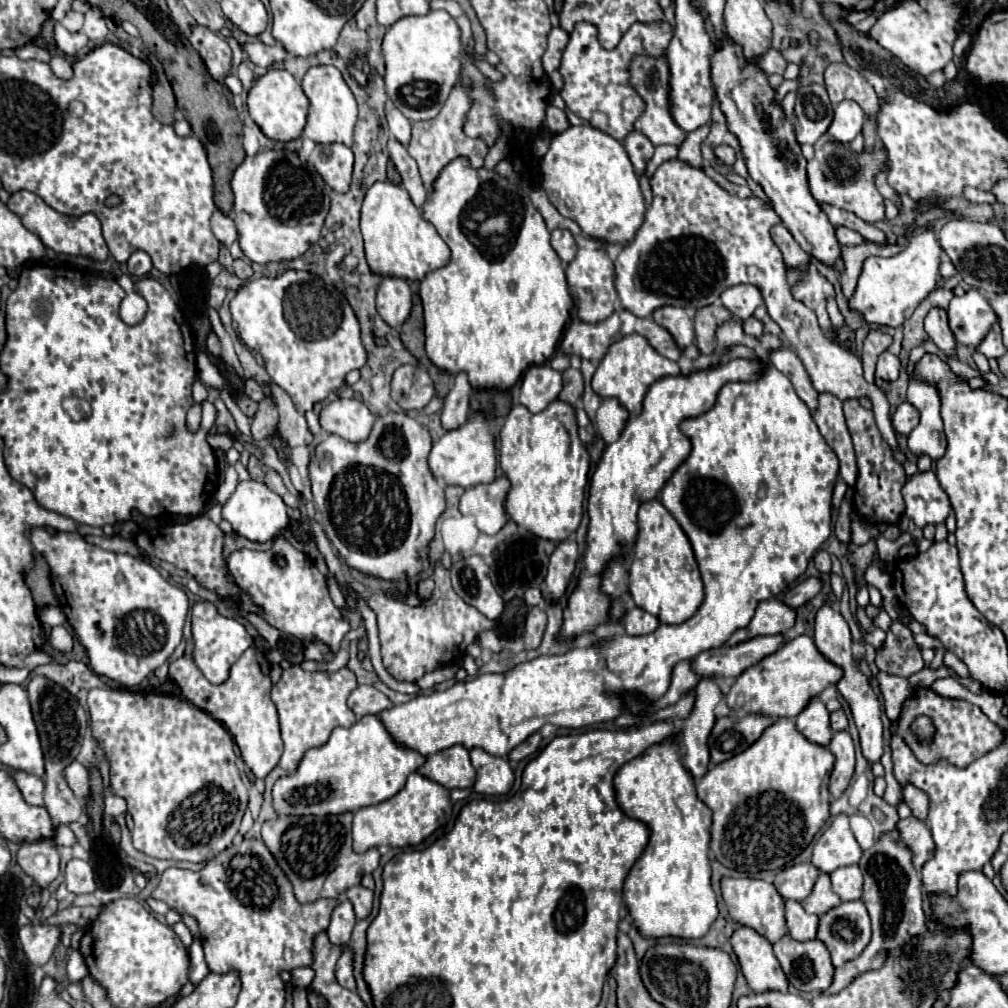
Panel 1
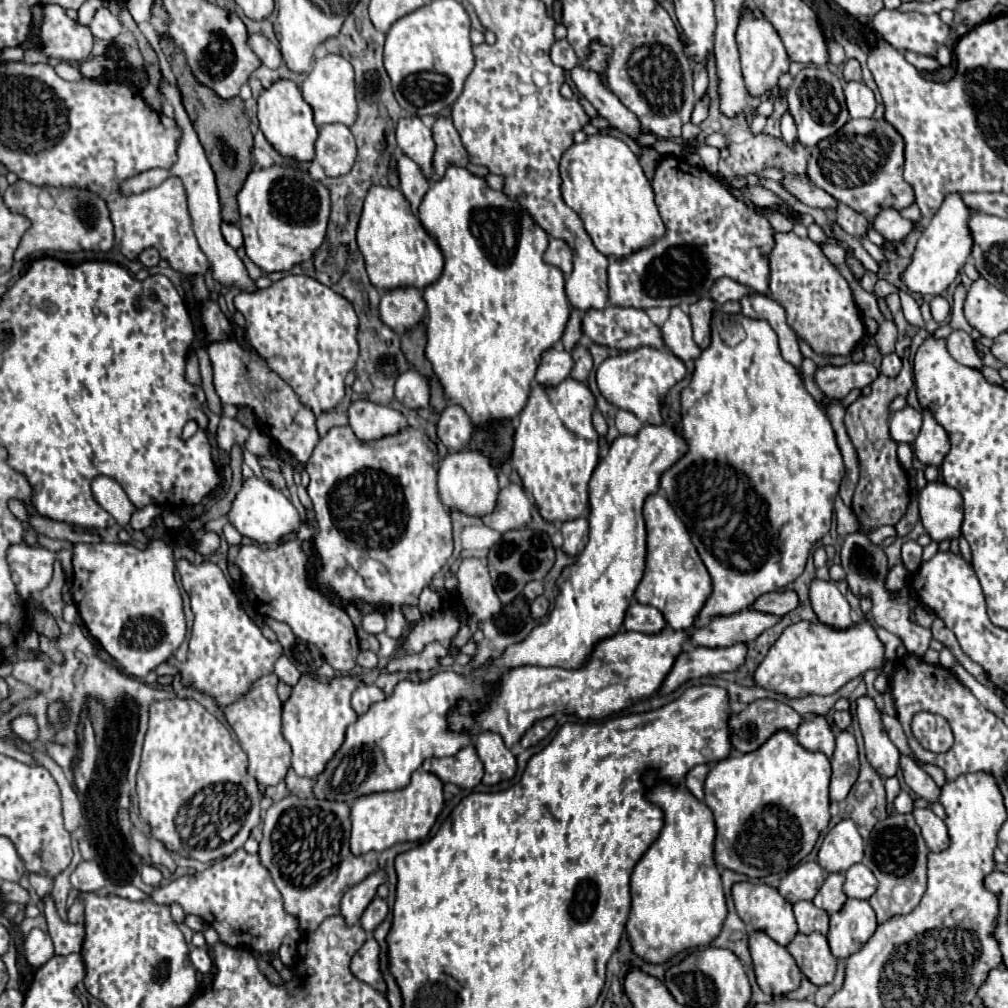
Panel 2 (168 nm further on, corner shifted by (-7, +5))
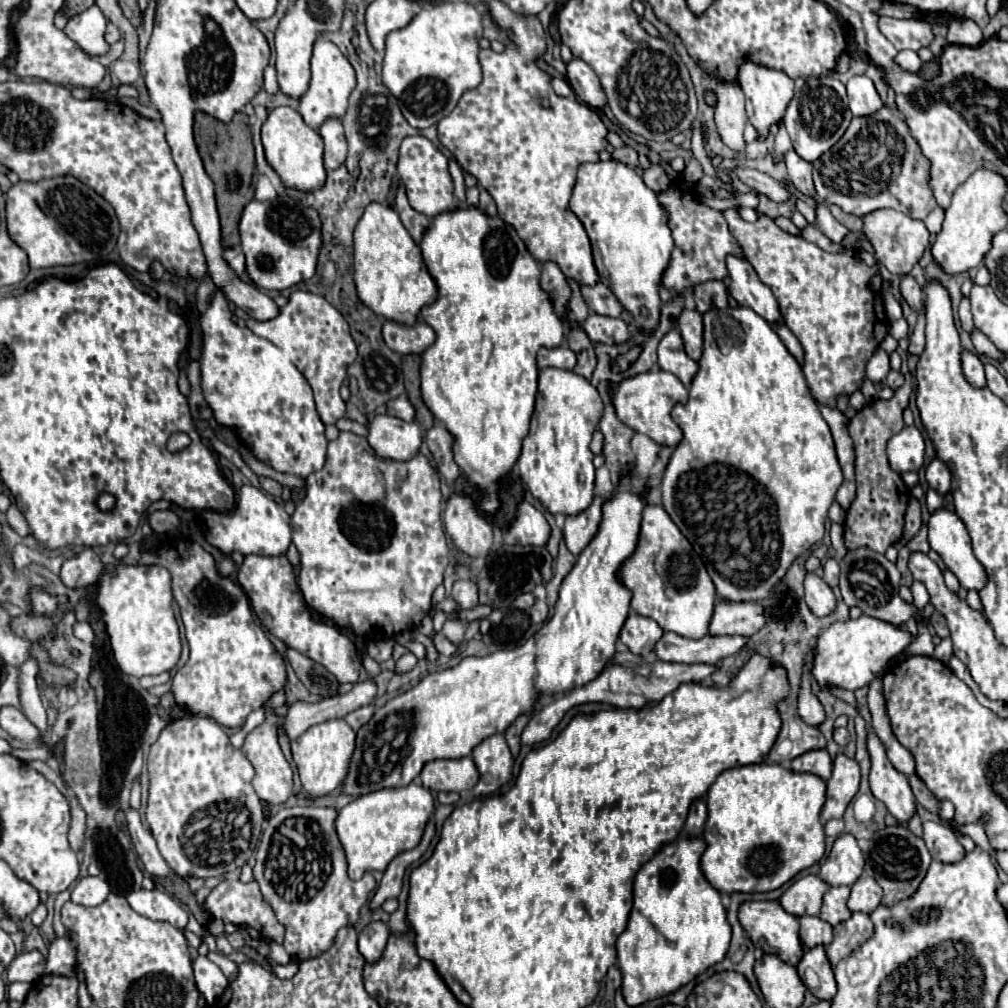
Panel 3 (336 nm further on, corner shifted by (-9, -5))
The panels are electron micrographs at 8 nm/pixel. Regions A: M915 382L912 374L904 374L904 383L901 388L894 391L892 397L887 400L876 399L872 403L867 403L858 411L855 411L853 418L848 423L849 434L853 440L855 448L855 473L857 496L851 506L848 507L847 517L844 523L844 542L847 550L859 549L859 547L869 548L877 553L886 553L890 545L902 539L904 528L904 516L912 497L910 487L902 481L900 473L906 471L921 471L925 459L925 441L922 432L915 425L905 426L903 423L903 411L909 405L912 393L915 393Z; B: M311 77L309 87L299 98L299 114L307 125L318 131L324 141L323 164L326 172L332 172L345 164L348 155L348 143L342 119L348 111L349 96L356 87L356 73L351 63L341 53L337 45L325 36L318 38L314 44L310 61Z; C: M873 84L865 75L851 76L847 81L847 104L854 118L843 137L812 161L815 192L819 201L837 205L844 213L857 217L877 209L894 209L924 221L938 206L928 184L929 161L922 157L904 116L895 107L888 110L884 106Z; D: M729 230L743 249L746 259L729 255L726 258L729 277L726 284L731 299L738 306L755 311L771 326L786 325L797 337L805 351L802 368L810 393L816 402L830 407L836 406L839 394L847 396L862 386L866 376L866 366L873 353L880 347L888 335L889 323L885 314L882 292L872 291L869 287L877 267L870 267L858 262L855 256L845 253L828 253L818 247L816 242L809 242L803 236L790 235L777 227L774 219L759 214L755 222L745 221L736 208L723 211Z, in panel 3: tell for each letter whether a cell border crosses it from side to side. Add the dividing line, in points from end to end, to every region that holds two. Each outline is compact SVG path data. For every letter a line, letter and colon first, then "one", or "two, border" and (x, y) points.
A: two, border (904, 426), (886, 442), (885, 447), (888, 463), (899, 473)
B: two, border (341, 120), (334, 117), (329, 118), (318, 130)
C: two, border (884, 106), (868, 116), (854, 117)
D: two, border (745, 260), (772, 293), (784, 323)

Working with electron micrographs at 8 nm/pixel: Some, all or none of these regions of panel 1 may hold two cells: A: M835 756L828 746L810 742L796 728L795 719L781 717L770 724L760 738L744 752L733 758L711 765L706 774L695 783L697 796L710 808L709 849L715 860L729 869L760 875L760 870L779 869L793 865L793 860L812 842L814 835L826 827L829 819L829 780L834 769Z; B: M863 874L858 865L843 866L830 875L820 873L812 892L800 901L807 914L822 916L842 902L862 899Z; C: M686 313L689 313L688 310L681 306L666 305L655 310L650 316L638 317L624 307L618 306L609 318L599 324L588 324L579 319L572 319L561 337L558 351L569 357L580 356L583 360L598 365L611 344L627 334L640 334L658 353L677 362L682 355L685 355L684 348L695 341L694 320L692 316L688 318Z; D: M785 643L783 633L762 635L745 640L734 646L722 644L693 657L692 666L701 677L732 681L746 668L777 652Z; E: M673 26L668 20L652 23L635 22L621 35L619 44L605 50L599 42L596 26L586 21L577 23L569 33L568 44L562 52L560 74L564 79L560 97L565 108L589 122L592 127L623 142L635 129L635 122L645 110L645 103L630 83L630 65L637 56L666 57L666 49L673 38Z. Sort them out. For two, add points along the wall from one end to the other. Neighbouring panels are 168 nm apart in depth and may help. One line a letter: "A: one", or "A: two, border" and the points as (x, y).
A: one
B: two, border (829, 875), (832, 891), (842, 901)
C: two, border (652, 315), (651, 317), (683, 349)
D: one
E: one

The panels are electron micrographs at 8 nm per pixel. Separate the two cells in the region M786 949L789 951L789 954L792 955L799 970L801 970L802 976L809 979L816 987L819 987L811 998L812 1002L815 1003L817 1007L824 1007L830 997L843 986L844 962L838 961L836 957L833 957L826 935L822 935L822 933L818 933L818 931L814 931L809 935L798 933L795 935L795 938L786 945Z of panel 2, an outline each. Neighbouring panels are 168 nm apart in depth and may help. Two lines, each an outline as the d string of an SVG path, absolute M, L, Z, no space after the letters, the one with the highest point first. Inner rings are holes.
M814 931L809 935L798 933L786 945L802 976L820 987L833 981L838 967L838 959L831 954L826 935Z
M839 961L838 967L836 967L835 978L828 985L822 985L817 989L816 993L811 998L812 1002L815 1003L817 1007L824 1007L827 1004L827 1001L829 1001L830 997L832 997L836 991L841 989L841 986L843 986L843 981L844 962Z

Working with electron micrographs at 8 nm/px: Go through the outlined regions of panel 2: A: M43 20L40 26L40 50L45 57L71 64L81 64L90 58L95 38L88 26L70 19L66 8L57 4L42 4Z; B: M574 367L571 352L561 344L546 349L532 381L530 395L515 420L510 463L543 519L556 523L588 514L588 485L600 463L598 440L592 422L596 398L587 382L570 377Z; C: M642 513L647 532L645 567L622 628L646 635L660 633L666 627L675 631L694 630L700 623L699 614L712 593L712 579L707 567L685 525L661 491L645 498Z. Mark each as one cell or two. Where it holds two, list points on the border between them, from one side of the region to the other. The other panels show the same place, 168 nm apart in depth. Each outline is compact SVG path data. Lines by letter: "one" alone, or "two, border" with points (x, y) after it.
A: one
B: two, border (569, 377), (563, 378), (556, 384), (542, 384), (536, 380)
C: two, border (634, 600), (654, 606), (662, 615), (667, 626)

